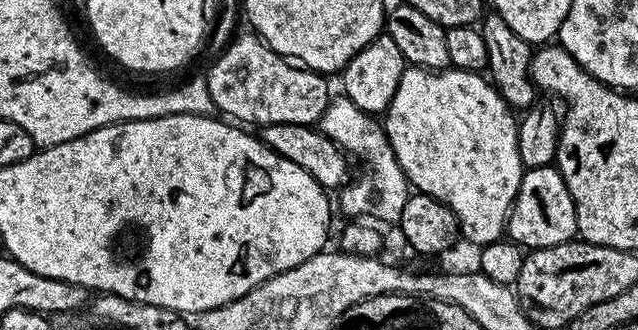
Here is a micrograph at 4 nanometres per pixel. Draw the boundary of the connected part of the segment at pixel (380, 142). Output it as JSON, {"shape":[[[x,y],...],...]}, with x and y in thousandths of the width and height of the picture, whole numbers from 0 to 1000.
{"shape":[[[530,288],[519,303],[502,370],[502,400],[530,436],[530,448],[550,479],[563,476],[574,497],[574,527],[547,552],[528,588],[542,664],[561,676],[594,676],[622,685],[630,664],[633,615],[643,600],[646,564],[636,545],[633,518],[605,418],[603,388],[592,379],[582,345],[564,336],[552,300]]]}

